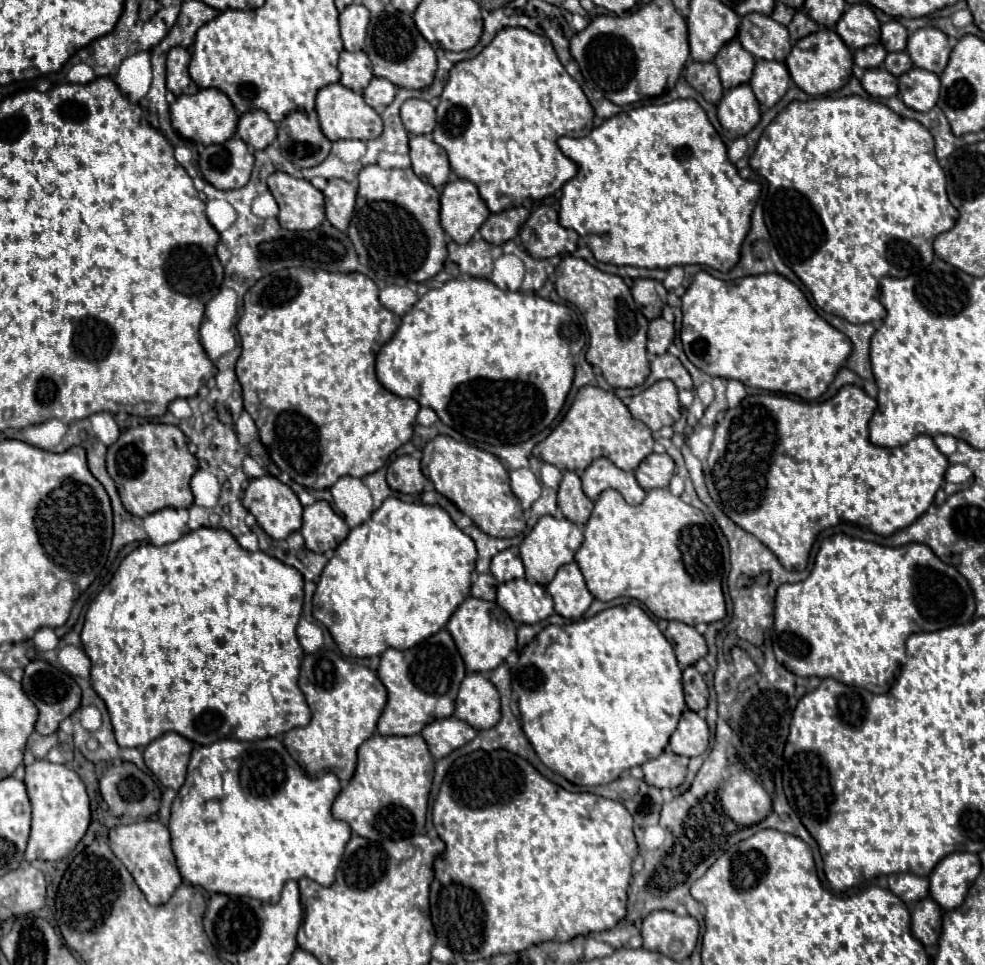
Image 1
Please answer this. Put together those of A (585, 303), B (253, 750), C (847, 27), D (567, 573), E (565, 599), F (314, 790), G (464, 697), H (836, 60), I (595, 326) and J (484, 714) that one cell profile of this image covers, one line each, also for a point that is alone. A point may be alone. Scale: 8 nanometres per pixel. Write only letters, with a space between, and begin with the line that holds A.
A I
B F
C
D E
G J
H

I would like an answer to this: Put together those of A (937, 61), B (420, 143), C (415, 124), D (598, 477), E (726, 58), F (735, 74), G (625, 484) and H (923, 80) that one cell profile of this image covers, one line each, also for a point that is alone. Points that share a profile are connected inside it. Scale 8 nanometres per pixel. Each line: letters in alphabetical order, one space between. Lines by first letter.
A
B
C
D G
E F
H

